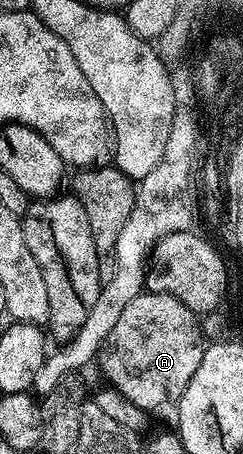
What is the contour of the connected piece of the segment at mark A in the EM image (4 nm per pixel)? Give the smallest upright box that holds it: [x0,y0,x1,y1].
[101,291,205,411]

